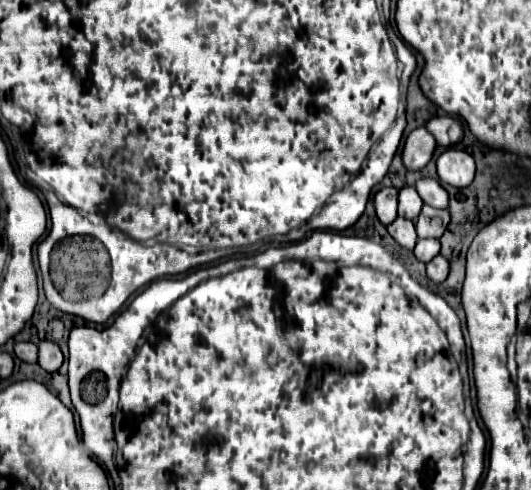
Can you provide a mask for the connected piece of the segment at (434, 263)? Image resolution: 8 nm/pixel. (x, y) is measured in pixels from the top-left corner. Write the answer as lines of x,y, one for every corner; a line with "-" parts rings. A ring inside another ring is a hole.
437,254
429,264
427,264
427,276
433,280
433,282
443,282
449,274
449,260
441,254

